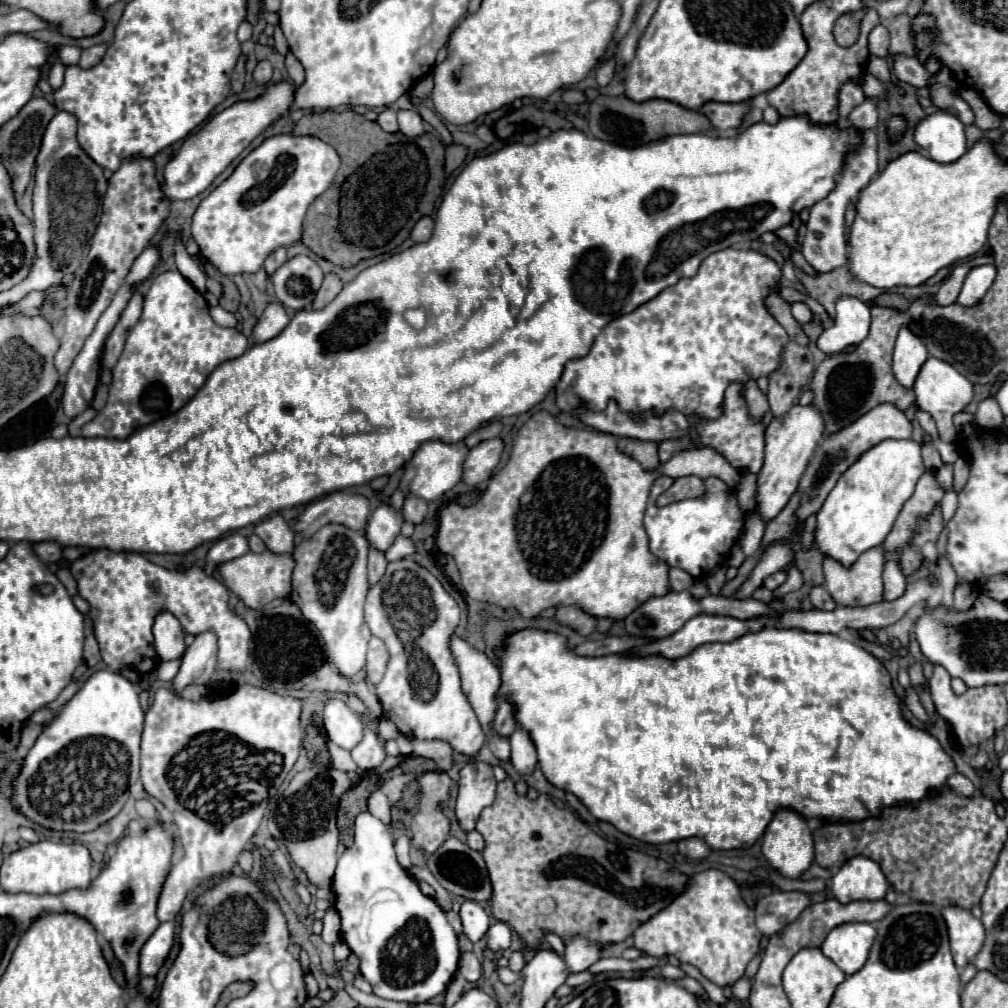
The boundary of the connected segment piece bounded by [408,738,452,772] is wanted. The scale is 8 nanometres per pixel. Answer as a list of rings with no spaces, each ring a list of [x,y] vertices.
[[[412,740],[412,754],[408,756],[422,756],[430,758],[438,764],[440,770],[450,770],[452,768],[452,748],[450,744],[442,740]]]

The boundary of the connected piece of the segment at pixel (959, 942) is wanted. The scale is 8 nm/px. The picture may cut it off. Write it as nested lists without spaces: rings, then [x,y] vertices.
[[[944,906],[942,916],[948,926],[954,962],[958,968],[964,968],[976,958],[984,944],[984,926],[970,910],[960,906]]]

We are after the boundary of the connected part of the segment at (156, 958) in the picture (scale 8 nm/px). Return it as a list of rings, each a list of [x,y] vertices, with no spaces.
[[[174,922],[160,924],[140,950],[140,976],[156,976],[174,944]]]

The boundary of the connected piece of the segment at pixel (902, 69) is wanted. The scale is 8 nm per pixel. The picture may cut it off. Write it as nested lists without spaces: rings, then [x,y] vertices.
[[[894,54],[894,74],[898,76],[898,80],[908,82],[916,88],[920,86],[928,86],[928,70],[918,62],[916,56],[906,56],[906,54]]]

